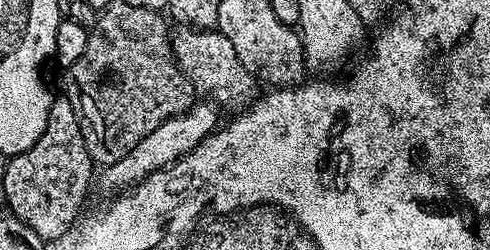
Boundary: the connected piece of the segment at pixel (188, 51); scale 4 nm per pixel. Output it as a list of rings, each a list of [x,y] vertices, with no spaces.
[[[181,26],[172,33],[173,57],[183,70],[183,74],[191,82],[194,93],[203,95],[212,103],[216,104],[218,109],[229,111],[229,114],[240,114],[254,100],[258,99],[259,81],[257,77],[252,76],[239,62],[239,54],[235,54],[235,49],[231,47],[231,42],[223,38],[223,34],[211,28],[194,28],[192,26]]]

